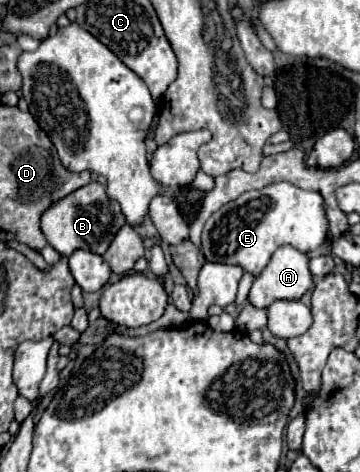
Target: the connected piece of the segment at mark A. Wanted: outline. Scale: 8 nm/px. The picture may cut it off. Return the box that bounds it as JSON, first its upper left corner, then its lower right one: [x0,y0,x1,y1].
[249,245,313,309]

